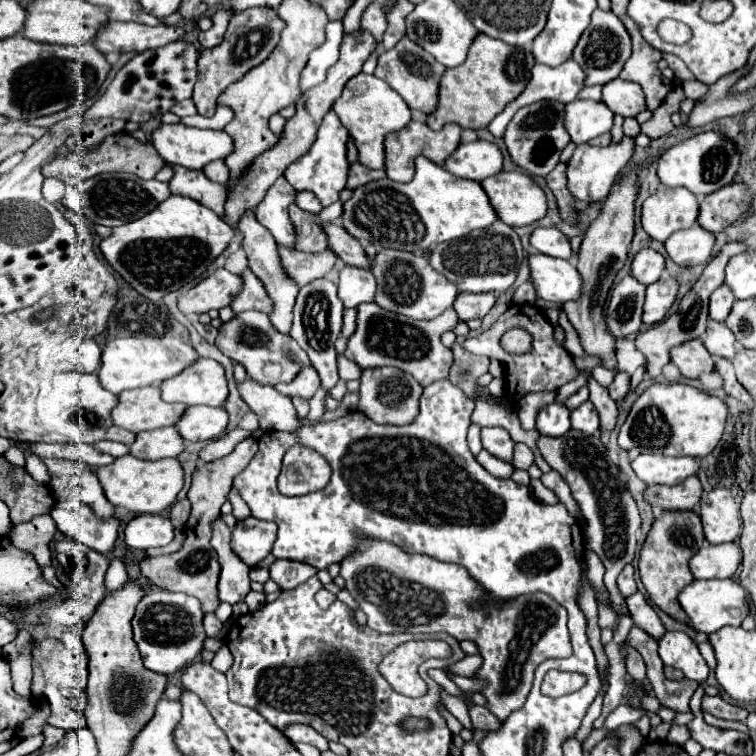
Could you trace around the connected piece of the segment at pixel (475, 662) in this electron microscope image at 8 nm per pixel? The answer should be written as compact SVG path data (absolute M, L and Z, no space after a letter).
M466 655L464 659L450 665L449 670L457 675L471 678L481 664L482 657L480 655Z

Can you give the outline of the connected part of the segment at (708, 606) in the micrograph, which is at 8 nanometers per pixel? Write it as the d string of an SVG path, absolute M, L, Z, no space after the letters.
M732 578L728 580L694 580L680 594L680 604L690 618L694 630L712 634L722 626L740 626L742 620L750 614L750 598L748 592Z

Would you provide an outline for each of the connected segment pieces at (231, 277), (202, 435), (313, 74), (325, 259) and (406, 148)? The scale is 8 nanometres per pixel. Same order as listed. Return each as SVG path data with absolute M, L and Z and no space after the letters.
M218 268L216 274L202 280L188 294L178 298L178 308L184 314L208 312L212 308L220 310L228 306L242 290L242 278L228 272L226 268Z
M190 406L190 412L178 422L178 432L190 442L216 440L228 426L228 412L212 406Z
M338 20L328 22L326 42L312 50L310 60L304 68L304 74L302 74L302 80L300 80L302 92L306 92L308 88L320 84L326 78L326 72L328 72L330 64L334 64L338 60L340 42L342 42L342 22L338 22Z
M280 248L280 260L282 266L286 266L288 276L294 278L298 286L304 286L312 282L316 276L324 276L328 264L336 264L338 256L332 252L332 248L326 248L320 254L288 252L286 248Z
M410 122L406 128L402 128L400 132L394 132L390 136L386 136L386 176L394 182L410 182L414 176L414 160L416 156L426 156L432 162L444 164L444 160L458 148L460 144L460 132L462 128L456 124L446 124L442 130L432 130L428 128L426 122Z

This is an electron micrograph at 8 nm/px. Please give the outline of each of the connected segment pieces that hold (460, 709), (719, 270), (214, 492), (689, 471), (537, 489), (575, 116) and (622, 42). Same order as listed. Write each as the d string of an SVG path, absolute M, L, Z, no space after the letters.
M444 688L440 690L440 694L442 694L442 702L444 702L444 706L450 710L450 714L456 716L456 718L462 722L464 728L470 728L470 730L472 730L470 716L468 716L468 706L464 704L464 700L458 698L458 696L450 696Z
M730 242L722 248L722 252L712 258L712 262L704 268L704 274L700 276L700 280L694 284L694 288L682 298L680 306L678 306L678 312L668 316L664 322L648 328L648 330L642 330L636 338L636 348L644 354L646 358L646 372L656 378L660 376L662 368L670 362L670 350L678 344L684 344L688 340L694 340L694 338L700 338L704 332L706 332L706 322L708 322L708 298L710 294L722 284L722 274L724 274L724 268L726 268L726 262L734 256L734 254L740 254L744 252L746 246L740 244L740 242Z
M246 438L242 444L238 444L234 448L234 452L222 460L216 462L200 462L198 468L192 474L192 486L188 490L188 500L192 504L192 512L190 518L186 522L186 540L182 550L168 554L168 556L152 556L152 558L144 558L140 562L140 572L142 576L146 576L152 584L170 590L170 592L184 592L190 596L196 596L202 602L202 610L204 612L216 612L220 600L218 600L218 556L214 552L214 548L210 546L210 538L212 538L212 522L216 520L216 516L220 514L222 504L226 502L228 492L232 488L232 480L234 476L248 464L248 460L256 454L258 444L254 438Z
M640 454L632 460L632 468L646 484L682 484L688 476L698 472L694 458L664 458L652 454Z
M532 480L532 482L530 482L530 488L532 488L534 496L536 496L540 502L546 502L546 504L556 504L556 502L560 502L558 496L556 496L552 490L548 490L540 480Z
M572 100L566 104L566 130L576 144L584 144L604 132L610 132L614 112L604 102Z
M596 8L592 14L590 26L582 32L582 36L574 48L574 54L572 54L572 60L576 60L582 66L582 70L586 72L584 84L602 86L602 84L614 80L620 74L620 70L628 58L630 58L630 36L628 36L624 24L610 10L604 12L600 8Z

